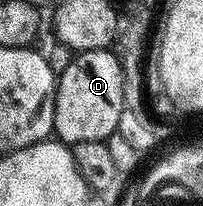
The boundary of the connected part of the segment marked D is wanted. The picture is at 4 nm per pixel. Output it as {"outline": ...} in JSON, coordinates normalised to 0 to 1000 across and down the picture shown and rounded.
{"outline":[[[517,238],[502,248],[404,248],[389,252],[355,291],[345,316],[325,316],[315,345],[291,350],[276,393],[276,524],[266,529],[266,655],[291,689],[320,704],[350,704],[384,684],[522,684],[562,650],[576,650],[586,626],[586,568],[611,539],[611,456],[601,451],[601,335],[591,296],[571,282],[547,243]]]}

